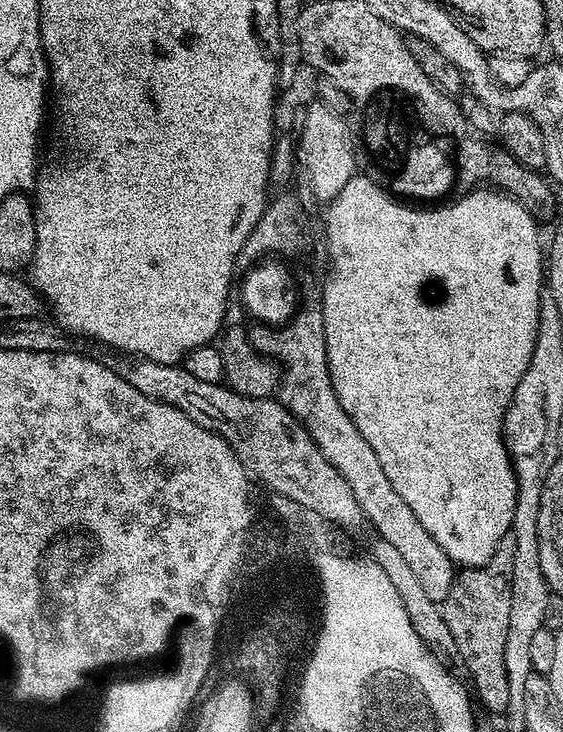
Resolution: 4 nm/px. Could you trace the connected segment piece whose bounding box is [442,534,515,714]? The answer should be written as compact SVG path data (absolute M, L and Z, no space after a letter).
M511 534L504 536L502 542L498 546L498 550L490 558L490 562L486 562L480 568L466 568L463 569L457 575L455 582L450 586L450 594L446 594L444 603L442 605L442 611L444 615L444 622L448 630L450 630L450 635L453 639L455 646L455 655L460 656L460 660L464 663L464 668L468 671L468 676L472 679L472 684L476 687L476 692L474 690L475 699L481 700L484 703L484 708L488 712L500 712L500 714L507 713L508 702L510 700L510 688L508 686L508 675L506 674L506 630L510 627L510 594L512 593L512 575L514 574L514 538Z

